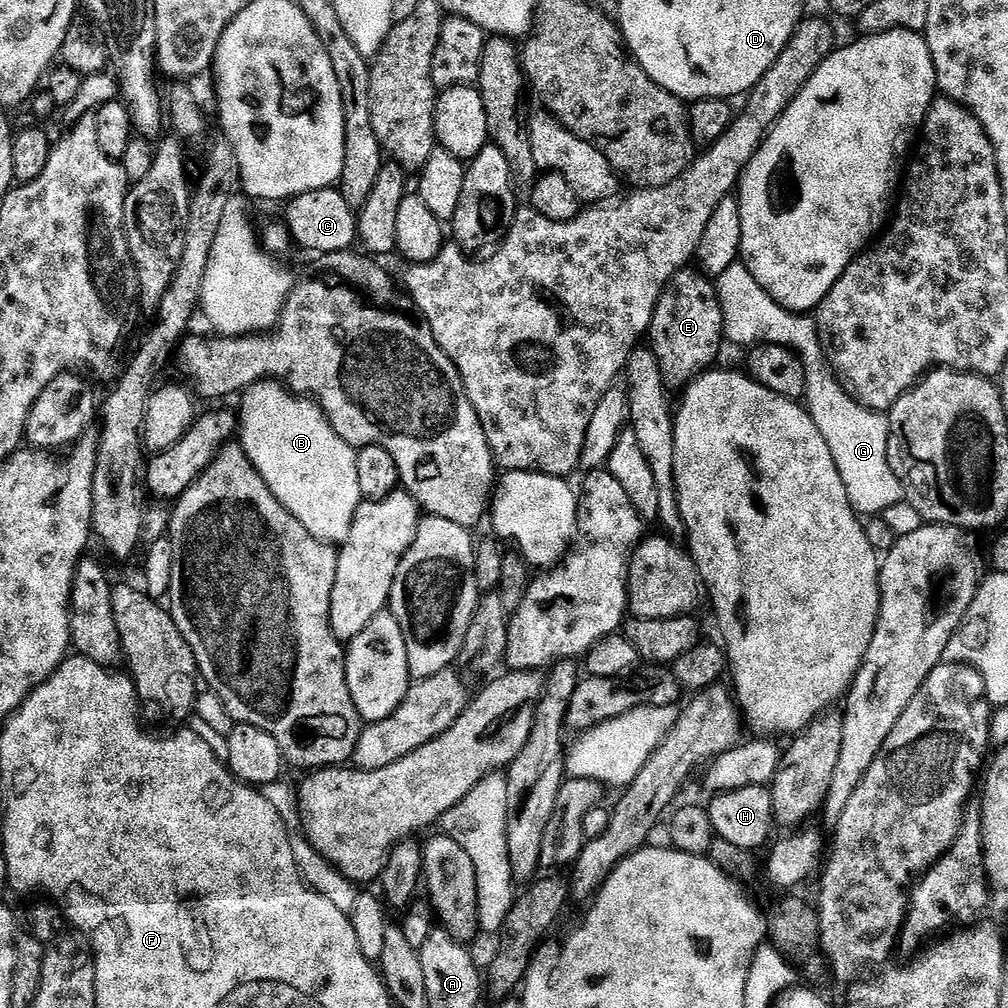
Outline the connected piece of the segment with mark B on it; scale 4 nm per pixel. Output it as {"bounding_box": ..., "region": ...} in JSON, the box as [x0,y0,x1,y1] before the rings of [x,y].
{"bounding_box":[238,378,362,545],"region":[[[265,378],[244,389],[238,411],[238,440],[250,462],[262,474],[266,486],[320,540],[330,544],[343,545],[344,539],[350,534],[350,526],[354,522],[354,514],[362,503],[358,486],[357,449],[340,437],[339,431],[333,428],[320,405],[311,398],[301,398],[288,391],[279,380]]]}

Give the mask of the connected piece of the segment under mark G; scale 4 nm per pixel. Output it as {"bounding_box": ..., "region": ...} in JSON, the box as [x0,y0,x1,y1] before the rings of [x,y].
{"bounding_box":[714,262,905,518],"region":[[[743,262],[729,266],[723,274],[715,277],[714,283],[722,306],[727,343],[729,340],[732,344],[747,346],[777,344],[795,350],[804,361],[808,383],[806,407],[822,438],[826,438],[830,454],[834,454],[838,474],[842,474],[842,486],[846,486],[846,494],[857,513],[871,518],[901,503],[905,499],[904,487],[888,461],[888,417],[865,408],[853,396],[849,396],[847,389],[830,371],[820,346],[815,319],[790,312],[776,303],[776,299],[764,291],[762,285],[750,274],[748,265]]]}

